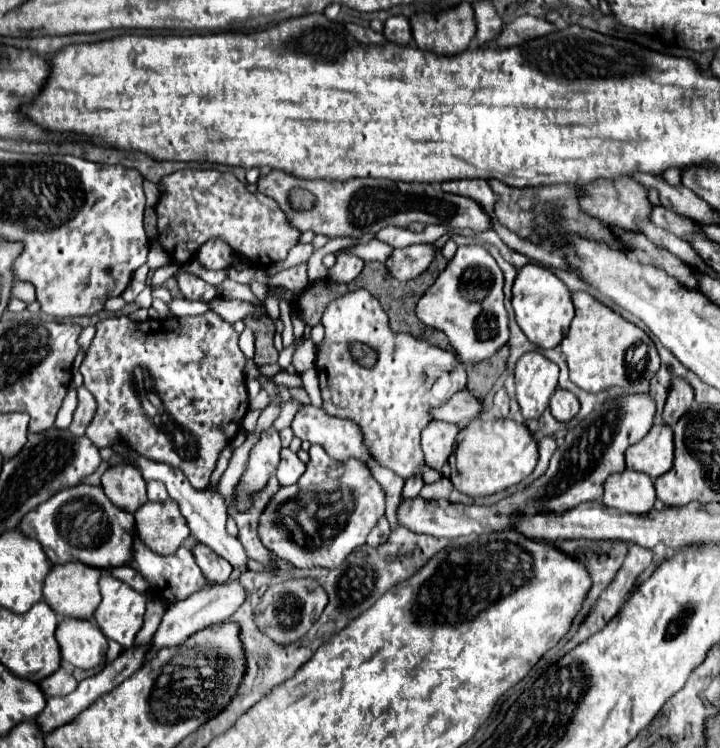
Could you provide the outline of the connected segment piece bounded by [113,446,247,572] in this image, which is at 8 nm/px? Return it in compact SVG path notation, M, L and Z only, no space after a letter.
M113 446L113 448L115 448L115 452L133 456L133 458L137 460L139 470L141 470L141 474L143 474L145 480L151 480L151 478L153 478L153 480L159 480L159 482L163 482L163 484L167 486L169 496L179 504L179 510L181 510L181 514L185 516L185 520L187 520L187 524L189 524L189 528L191 528L191 536L193 536L195 540L207 544L211 550L215 550L221 558L229 560L231 566L239 568L241 572L247 570L247 568L245 568L247 556L245 556L245 550L243 550L241 542L239 542L237 538L231 538L231 536L225 532L227 504L225 504L225 500L223 500L215 490L195 490L195 488L187 482L187 478L185 478L185 474L183 474L181 470L175 470L175 468L171 468L171 466L167 466L167 464L159 464L159 462L147 462L147 458L139 458L137 454L131 454L131 450L127 450L127 446Z

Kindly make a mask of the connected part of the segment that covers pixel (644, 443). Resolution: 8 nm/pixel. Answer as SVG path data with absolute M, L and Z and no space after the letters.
M653 424L643 440L625 452L627 468L651 478L665 474L673 466L673 430L667 424Z

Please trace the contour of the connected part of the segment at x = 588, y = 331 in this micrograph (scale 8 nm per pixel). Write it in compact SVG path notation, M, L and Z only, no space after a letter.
M573 292L575 318L567 336L561 342L561 350L567 358L569 378L587 392L603 392L613 386L627 386L633 382L629 374L627 352L639 340L645 340L645 332L633 322L627 322L621 314L613 312L587 292Z

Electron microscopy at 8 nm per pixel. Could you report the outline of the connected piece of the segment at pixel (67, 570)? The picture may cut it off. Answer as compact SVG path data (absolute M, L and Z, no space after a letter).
M81 562L53 566L43 582L43 598L61 618L91 618L91 614L97 610L101 602L97 586L99 574L101 570L95 570L93 566L83 566Z

